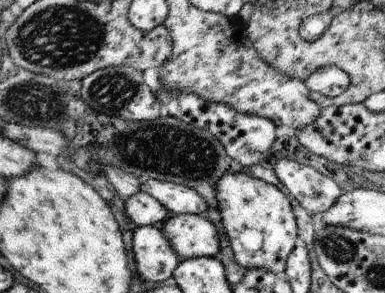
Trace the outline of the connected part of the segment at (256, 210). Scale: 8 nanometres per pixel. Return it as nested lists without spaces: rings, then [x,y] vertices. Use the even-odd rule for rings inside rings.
[[[226,172],[216,182],[216,202],[224,232],[230,241],[236,262],[243,268],[264,268],[282,274],[287,268],[287,257],[294,252],[298,224],[279,187],[254,178],[249,172]]]

